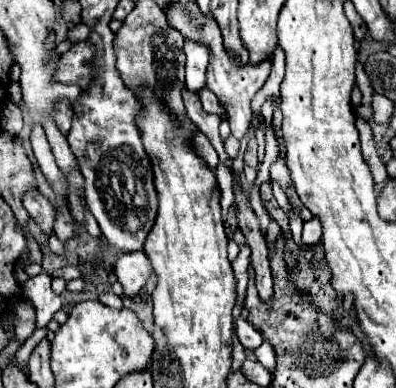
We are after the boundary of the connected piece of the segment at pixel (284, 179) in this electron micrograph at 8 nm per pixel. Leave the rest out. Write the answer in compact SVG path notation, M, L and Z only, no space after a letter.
M279 156L279 160L275 160L271 164L271 180L279 182L279 186L283 190L287 190L289 186L293 186L293 180L289 176L289 168L287 168L287 160L283 156Z

